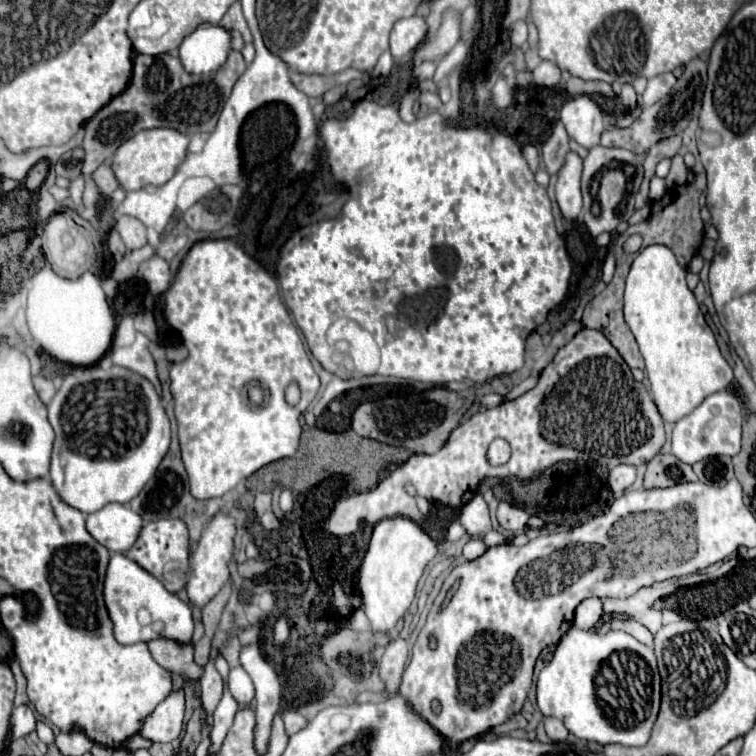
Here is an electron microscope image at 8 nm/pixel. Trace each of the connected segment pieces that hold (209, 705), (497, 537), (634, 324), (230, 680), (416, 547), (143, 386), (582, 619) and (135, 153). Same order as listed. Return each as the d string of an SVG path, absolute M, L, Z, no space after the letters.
M207 662L205 676L199 680L199 688L201 688L201 698L203 698L203 704L207 708L209 722L211 722L213 710L217 708L217 704L219 704L219 700L223 696L223 680L221 680L219 672L215 670L213 662Z
M475 494L461 510L459 514L459 522L461 526L465 528L465 532L471 536L471 538L481 538L487 548L493 548L493 546L501 546L505 544L507 540L503 538L501 532L497 532L493 526L491 526L491 518L489 518L489 508L483 500L481 494Z
M651 244L639 250L627 274L623 313L645 358L651 396L665 422L675 424L693 412L701 400L725 390L733 380L733 370L721 356L699 302L685 282L685 270L667 246Z
M241 666L229 670L229 676L227 676L227 688L229 688L231 696L239 702L239 706L251 704L251 700L253 700L253 696L255 696L253 682L251 682L249 674L247 674Z
M403 516L401 518L385 518L373 528L373 536L371 536L367 554L363 558L363 564L359 568L359 582L357 582L357 588L361 592L361 604L371 622L371 632L391 630L397 624L397 620L409 610L409 606L415 598L417 582L419 582L427 562L435 558L435 548L437 548L437 544L429 538L429 534L423 532L413 520L403 518Z
M97 364L87 368L75 368L71 374L67 374L61 390L49 402L49 422L55 430L51 482L61 500L81 510L83 514L97 512L111 502L131 502L153 478L153 472L157 472L171 442L169 418L161 406L161 398L157 396L153 384L121 366Z
M587 598L587 600L583 600L583 602L577 606L577 610L575 610L573 626L575 626L575 628L581 628L581 630L591 630L591 628L599 622L599 618L601 618L601 614L603 614L601 604L603 604L603 602L601 602L599 598Z
M153 128L145 132L137 132L133 138L129 138L111 158L113 174L119 180L119 186L125 192L141 190L145 186L161 186L165 184L177 170L177 166L185 158L185 150L189 144L189 136L171 130L171 128Z

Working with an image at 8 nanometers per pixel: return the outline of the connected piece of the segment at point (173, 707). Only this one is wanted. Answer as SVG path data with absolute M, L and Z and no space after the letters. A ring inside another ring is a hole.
M175 692L159 704L159 716L157 712L153 712L143 720L141 730L137 734L153 742L171 742L179 738L183 730L183 712L185 712L183 692ZM157 728L159 728L159 734L157 734Z

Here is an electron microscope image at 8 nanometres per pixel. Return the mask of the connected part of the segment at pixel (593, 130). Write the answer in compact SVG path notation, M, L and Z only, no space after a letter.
M579 94L569 98L561 106L561 122L567 128L567 134L583 148L593 148L599 144L601 132L605 130L605 112L597 102L593 102L587 94Z

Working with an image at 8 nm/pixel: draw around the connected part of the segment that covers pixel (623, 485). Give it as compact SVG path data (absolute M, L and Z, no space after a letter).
M619 464L609 472L609 486L615 496L625 492L633 482L635 482L635 466L629 464Z

